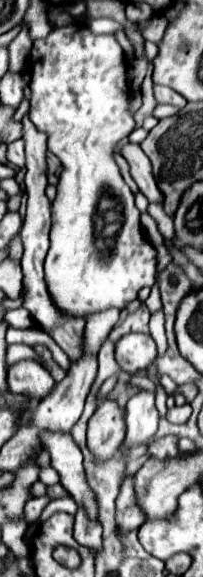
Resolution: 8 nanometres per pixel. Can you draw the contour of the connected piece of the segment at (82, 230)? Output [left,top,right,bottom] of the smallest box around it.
[30,25,158,319]

